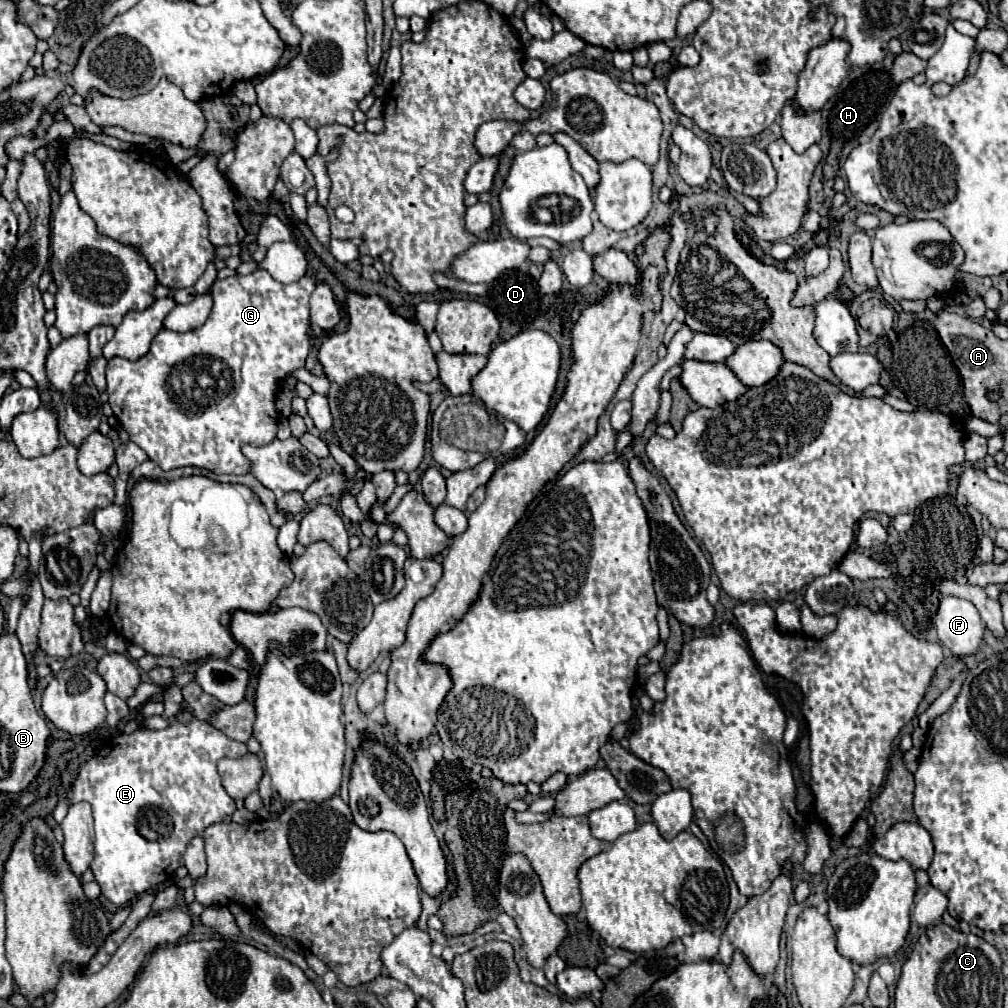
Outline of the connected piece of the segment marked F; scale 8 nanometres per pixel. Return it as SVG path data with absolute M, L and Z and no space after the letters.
M956 596L940 598L940 606L932 618L940 642L956 656L972 656L984 640L986 628L982 626L976 606Z

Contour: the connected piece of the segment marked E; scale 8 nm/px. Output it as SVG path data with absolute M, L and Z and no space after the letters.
M192 718L186 724L174 720L164 730L138 728L132 734L120 734L110 746L88 758L76 772L66 800L70 806L78 802L88 802L92 806L96 858L90 868L102 890L102 896L116 906L124 906L144 894L144 890L150 890L170 878L184 864L182 854L188 842L196 836L202 836L210 824L222 822L236 810L234 800L222 788L216 764L222 758L240 758L246 754L246 744L236 742L224 736L224 732L218 728Z

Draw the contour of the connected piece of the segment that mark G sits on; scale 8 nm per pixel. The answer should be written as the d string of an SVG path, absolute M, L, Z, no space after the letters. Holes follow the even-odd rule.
M254 270L248 276L216 280L212 286L214 306L202 328L182 334L160 330L152 340L148 354L142 358L134 362L124 358L108 360L108 404L130 440L162 470L198 466L216 474L246 474L250 470L250 460L240 452L240 446L264 446L276 438L278 412L274 400L278 380L292 370L302 368L310 352L308 298L314 288L316 282L308 274L286 286L276 282L264 270ZM174 378L180 378L182 386L174 386Z

